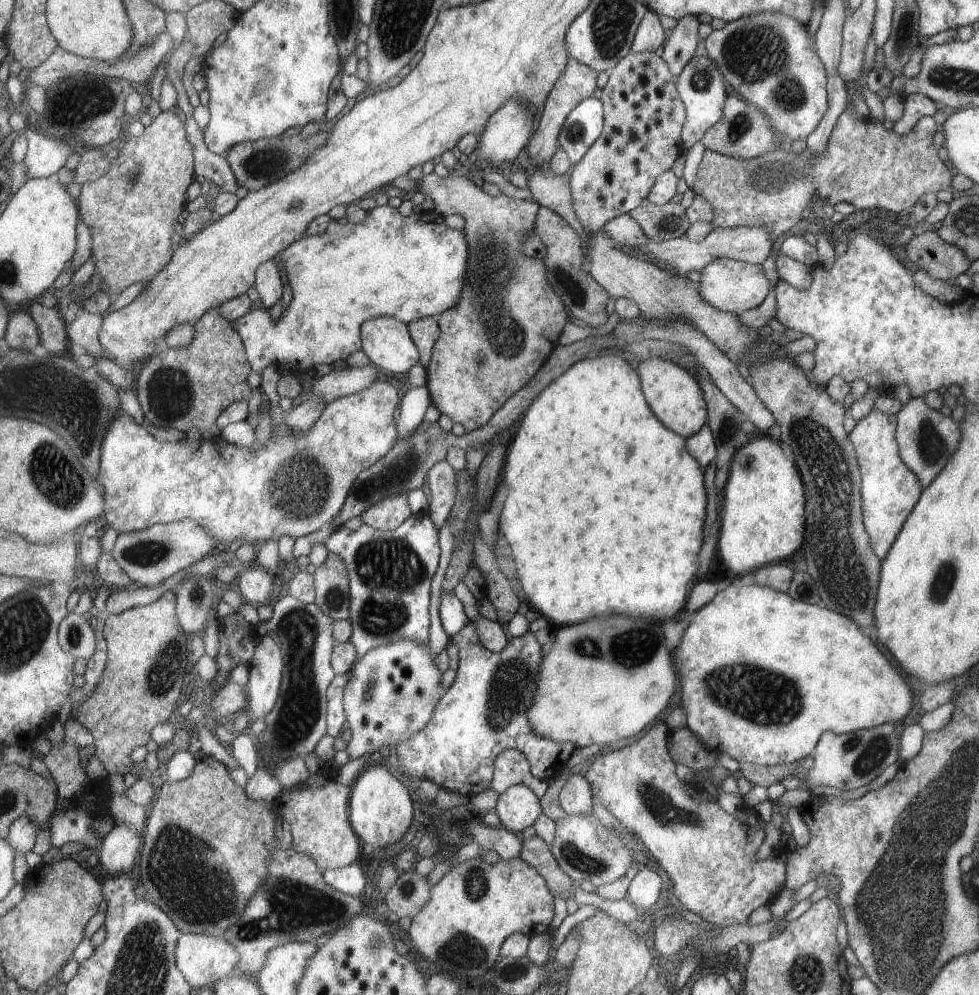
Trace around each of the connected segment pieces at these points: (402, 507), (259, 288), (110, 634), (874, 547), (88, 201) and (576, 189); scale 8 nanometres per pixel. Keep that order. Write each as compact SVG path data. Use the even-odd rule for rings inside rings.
M401 493L382 498L363 511L359 518L363 524L371 528L390 531L397 528L410 514L411 511L407 507L407 494Z
M269 259L258 266L253 288L257 291L261 308L269 309L281 296L281 276L275 260Z
M174 589L167 591L157 602L133 607L121 614L105 616L102 619L109 651L108 665L95 694L80 705L75 720L91 731L96 740L96 754L109 775L117 782L125 774L133 772L133 751L147 746L153 740L153 728L177 718L177 702L185 686L187 660L191 660L189 638L180 625L177 610L178 596Z
M871 409L849 432L862 477L863 526L869 538L871 550L880 560L886 557L922 492L922 485L917 475L902 461L898 453L898 443L894 435L896 425L895 415Z
M177 106L167 109L154 118L153 122L138 137L125 139L125 146L113 160L110 171L96 181L82 184L78 198L82 224L94 238L97 257L97 273L101 273L109 294L119 294L135 282L146 281L147 285L161 273L174 257L177 246L173 244L173 232L179 231L179 214L188 203L187 189L195 181L194 146L185 130L185 121L177 115Z
M654 52L627 53L608 71L607 83L597 93L605 111L602 134L568 173L572 209L589 235L601 231L613 217L643 204L641 200L650 193L655 179L671 168L681 152L677 144L681 124L685 124L677 78Z

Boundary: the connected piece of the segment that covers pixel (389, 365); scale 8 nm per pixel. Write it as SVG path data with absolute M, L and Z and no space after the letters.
M375 317L361 324L362 351L371 364L387 375L407 372L418 362L418 347L404 322Z

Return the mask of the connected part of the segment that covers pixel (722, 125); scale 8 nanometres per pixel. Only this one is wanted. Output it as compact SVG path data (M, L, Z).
M734 93L727 95L722 117L707 129L701 138L701 144L707 150L736 159L754 159L763 153L786 147L781 141L781 136L772 127L770 118L757 106L741 100L741 97Z

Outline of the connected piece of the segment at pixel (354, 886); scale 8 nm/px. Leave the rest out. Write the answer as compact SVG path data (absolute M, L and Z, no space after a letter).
M356 862L339 869L322 870L322 878L335 890L349 897L357 897L365 888L365 874Z

